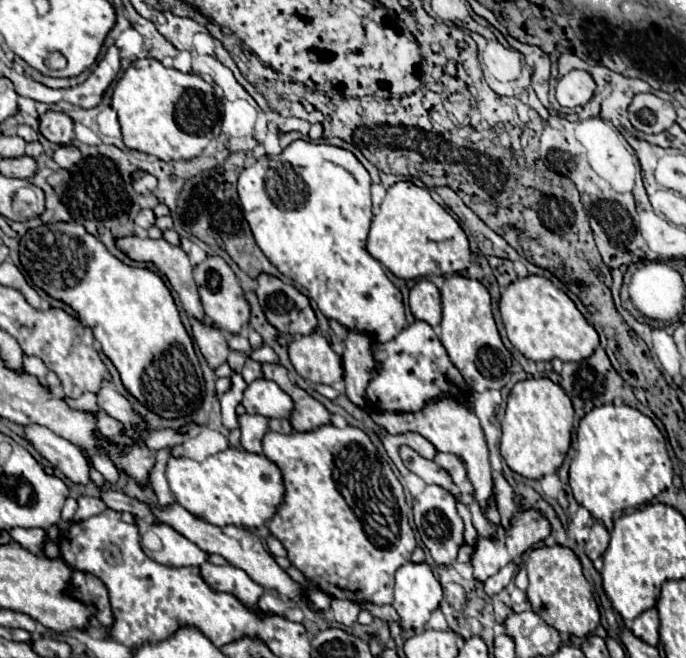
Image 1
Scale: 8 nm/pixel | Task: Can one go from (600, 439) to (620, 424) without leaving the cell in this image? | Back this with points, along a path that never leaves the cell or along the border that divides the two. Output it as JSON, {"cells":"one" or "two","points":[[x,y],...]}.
{"cells":"one","points":[[611,431]]}

